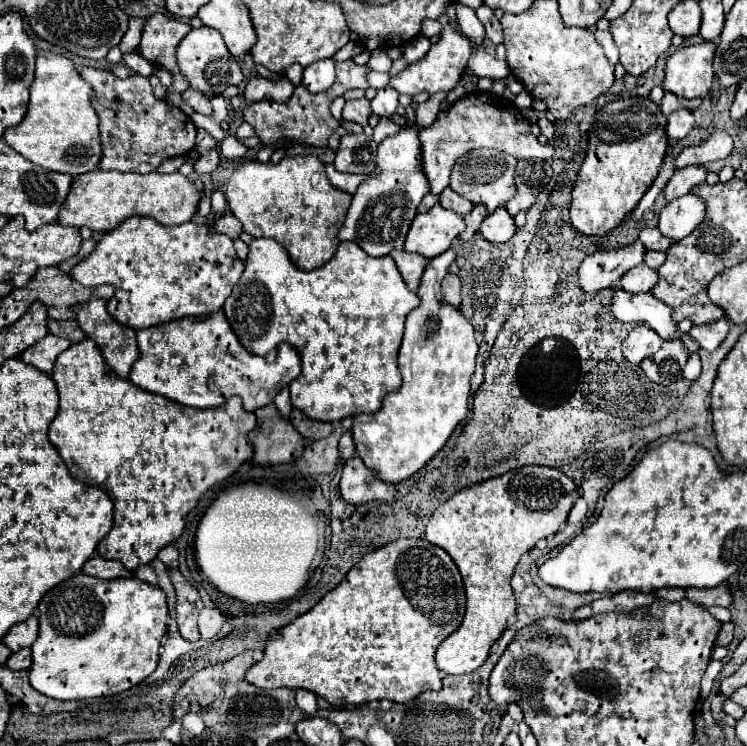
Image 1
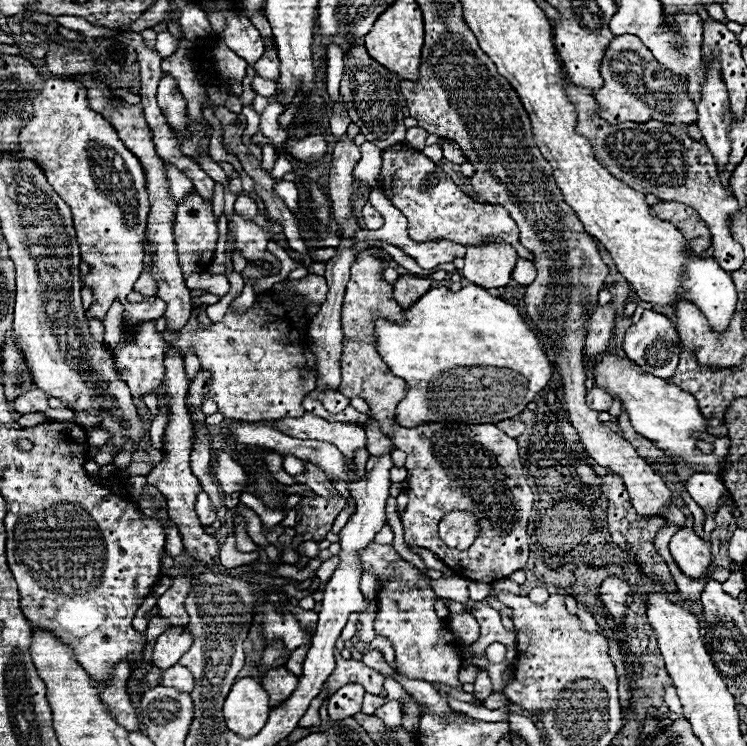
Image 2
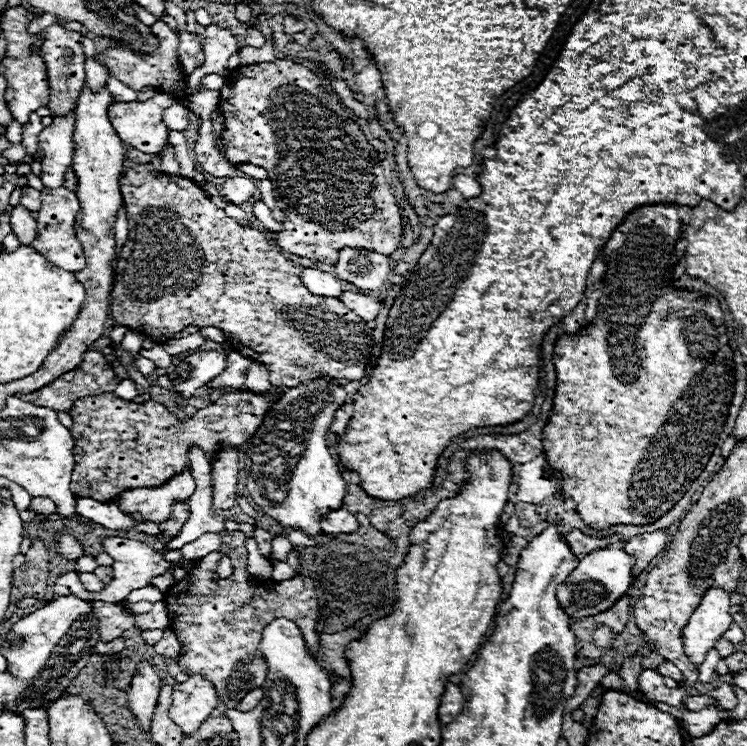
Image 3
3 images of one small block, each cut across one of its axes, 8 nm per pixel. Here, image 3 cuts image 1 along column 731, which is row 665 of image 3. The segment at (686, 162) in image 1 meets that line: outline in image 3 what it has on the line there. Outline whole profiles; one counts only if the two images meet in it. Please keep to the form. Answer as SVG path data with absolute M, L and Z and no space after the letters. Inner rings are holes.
M142 660L136 666L136 674L132 676L130 688L128 688L128 704L134 712L134 716L140 720L142 728L150 728L150 720L158 702L158 692L160 692L160 678L154 670L154 666L148 660Z

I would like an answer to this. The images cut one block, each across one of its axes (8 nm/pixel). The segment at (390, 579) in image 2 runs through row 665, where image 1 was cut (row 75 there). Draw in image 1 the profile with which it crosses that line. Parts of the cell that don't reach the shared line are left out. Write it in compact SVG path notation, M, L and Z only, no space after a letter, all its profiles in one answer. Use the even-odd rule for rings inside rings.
M456 18L456 26L446 24L440 32L440 40L430 46L428 54L422 60L418 60L418 62L410 64L408 68L404 68L400 74L396 74L390 80L390 88L394 88L398 94L408 94L408 96L416 96L420 92L428 92L428 94L448 92L462 78L462 74L466 70L466 64L468 64L468 58L470 58L470 52L472 52L470 40L460 32L458 18Z

